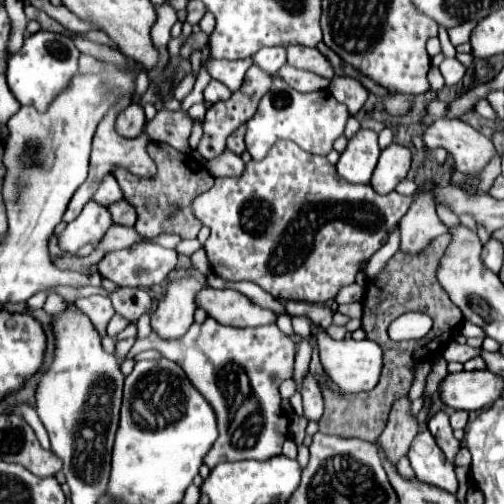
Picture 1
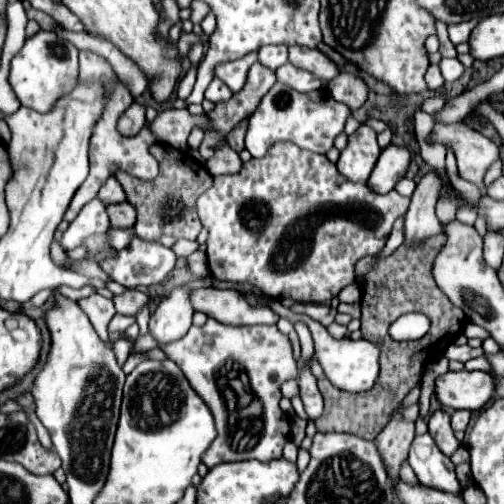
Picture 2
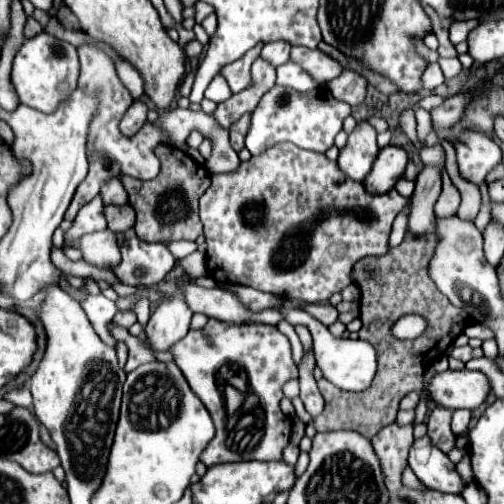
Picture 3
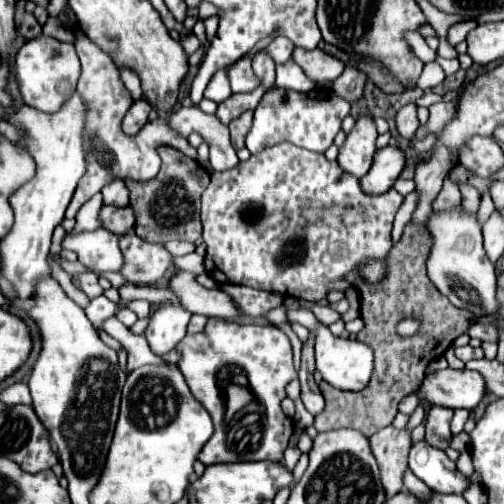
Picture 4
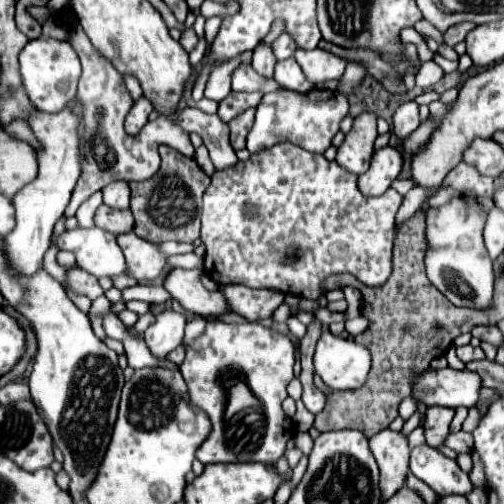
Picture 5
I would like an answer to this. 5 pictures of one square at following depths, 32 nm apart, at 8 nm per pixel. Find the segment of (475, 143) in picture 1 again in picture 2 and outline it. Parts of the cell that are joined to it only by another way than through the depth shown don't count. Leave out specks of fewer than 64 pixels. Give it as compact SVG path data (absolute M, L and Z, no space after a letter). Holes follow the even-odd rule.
M436 122L432 132L426 136L426 142L430 146L442 144L450 148L458 160L460 176L466 176L464 180L476 186L480 186L488 164L492 164L492 160L498 158L498 146L464 122Z

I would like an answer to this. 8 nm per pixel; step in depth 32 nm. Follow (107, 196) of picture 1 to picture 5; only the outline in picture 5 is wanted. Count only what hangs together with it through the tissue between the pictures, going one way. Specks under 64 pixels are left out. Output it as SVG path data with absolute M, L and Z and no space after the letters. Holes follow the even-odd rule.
M112 182L108 186L102 188L102 194L104 194L104 204L110 206L110 208L118 208L118 210L124 210L128 208L128 202L130 202L130 190L128 190L128 184L126 182Z

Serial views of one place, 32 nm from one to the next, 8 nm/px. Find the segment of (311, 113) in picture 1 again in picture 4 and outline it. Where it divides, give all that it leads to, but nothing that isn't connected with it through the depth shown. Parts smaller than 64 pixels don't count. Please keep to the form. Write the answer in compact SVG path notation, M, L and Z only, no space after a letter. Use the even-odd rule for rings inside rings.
M274 86L266 92L266 96L262 96L260 104L254 110L254 122L246 136L246 148L250 150L250 154L260 154L264 148L288 140L312 152L326 152L332 146L334 136L340 132L342 120L348 114L350 104L332 96L328 88L314 88L308 94L300 94L296 90Z

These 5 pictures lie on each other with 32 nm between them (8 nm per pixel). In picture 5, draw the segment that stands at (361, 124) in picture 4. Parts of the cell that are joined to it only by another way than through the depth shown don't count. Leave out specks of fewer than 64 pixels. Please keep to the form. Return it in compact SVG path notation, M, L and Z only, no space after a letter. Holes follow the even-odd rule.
M364 112L356 116L352 130L346 134L346 140L338 148L336 162L356 176L364 174L370 168L376 136L376 114Z

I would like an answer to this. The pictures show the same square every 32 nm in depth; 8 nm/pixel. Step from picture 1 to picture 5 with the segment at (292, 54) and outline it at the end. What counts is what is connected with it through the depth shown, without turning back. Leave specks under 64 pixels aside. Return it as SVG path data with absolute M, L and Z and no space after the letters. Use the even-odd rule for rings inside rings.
M298 48L294 58L300 64L304 76L314 86L320 86L326 80L338 80L344 74L344 68L346 68L346 62L342 58L328 54L320 48L314 48L314 50Z

